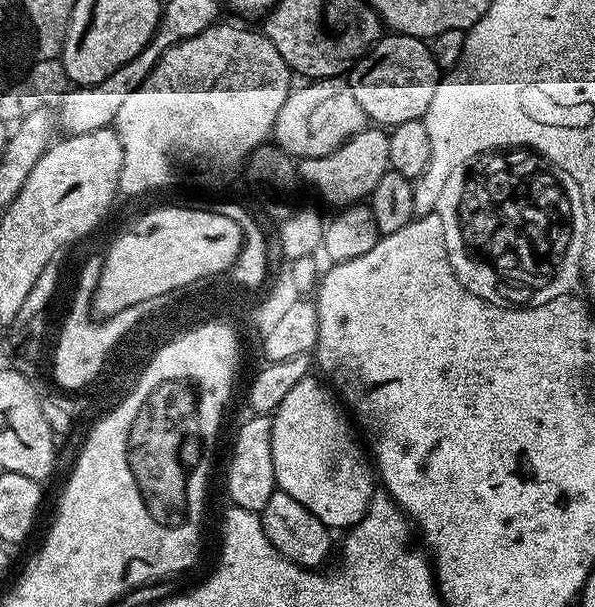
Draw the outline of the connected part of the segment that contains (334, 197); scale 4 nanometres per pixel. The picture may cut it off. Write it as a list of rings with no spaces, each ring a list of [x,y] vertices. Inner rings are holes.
[[[367,127],[363,133],[358,133],[348,143],[332,151],[332,155],[307,157],[301,165],[301,180],[303,177],[328,204],[333,207],[353,205],[369,198],[376,183],[380,183],[380,175],[390,168],[388,136],[381,128]]]

